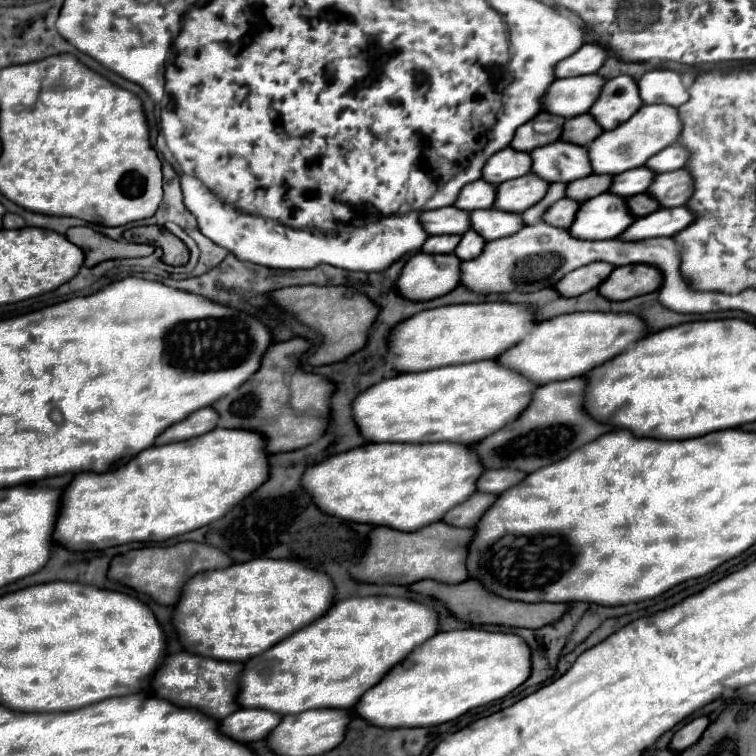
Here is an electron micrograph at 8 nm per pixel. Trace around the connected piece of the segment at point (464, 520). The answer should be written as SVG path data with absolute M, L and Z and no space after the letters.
M475 493L471 495L471 499L467 499L465 503L461 503L459 507L451 509L443 521L455 527L475 527L479 523L479 519L485 515L485 511L495 503L493 493Z

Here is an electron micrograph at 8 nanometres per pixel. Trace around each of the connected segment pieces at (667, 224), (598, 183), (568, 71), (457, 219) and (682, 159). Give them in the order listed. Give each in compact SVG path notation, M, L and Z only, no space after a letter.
M673 207L673 209L659 209L651 215L639 217L633 227L629 227L621 239L651 239L651 237L675 237L679 231L689 227L695 221L695 213L685 207Z
M589 175L577 181L571 181L567 185L567 197L577 199L577 201L587 201L591 197L597 197L611 187L611 175Z
M587 43L571 57L563 59L555 67L555 77L577 77L597 73L607 59L607 47L599 43Z
M441 207L435 211L423 211L421 213L421 225L429 235L443 235L443 233L457 233L463 235L469 231L469 211L463 211L459 207Z
M673 143L667 149L663 149L657 155L653 155L647 161L647 167L651 167L655 173L665 173L665 171L683 169L687 165L687 159L689 159L689 151L683 145Z

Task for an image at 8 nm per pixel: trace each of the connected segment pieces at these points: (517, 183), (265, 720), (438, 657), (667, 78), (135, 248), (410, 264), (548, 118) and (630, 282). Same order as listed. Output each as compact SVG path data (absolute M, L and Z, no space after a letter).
M535 173L511 179L497 187L495 207L509 213L521 213L527 207L539 203L539 199L543 199L543 195L547 193L547 187L549 183L543 183L543 179L539 179Z
M239 709L221 721L221 731L231 739L253 743L265 739L281 723L281 719L283 715L275 715L273 711Z
M457 629L457 631L441 631L423 647L415 649L407 655L405 661L395 665L375 687L371 687L355 705L359 717L367 719L377 727L433 727L445 721L457 719L463 713L487 705L491 701L503 699L521 683L531 677L531 649L523 637L515 633L501 633L501 631L483 631L483 629Z
M655 69L645 73L639 81L639 93L643 103L665 103L671 107L679 107L689 99L689 91L681 75L667 69Z
M71 227L67 231L67 239L75 243L85 253L85 265L93 267L107 259L121 259L121 257L145 257L153 253L153 245L137 245L109 239L89 227Z
M415 253L403 267L397 289L403 297L413 301L427 301L447 295L459 285L457 255L427 255Z
M543 111L515 131L511 147L517 149L517 151L527 151L529 153L535 147L543 147L547 143L553 143L561 137L563 123L565 123L563 117Z
M625 265L617 267L607 281L599 285L599 293L611 301L623 301L647 295L661 287L663 273L651 265Z

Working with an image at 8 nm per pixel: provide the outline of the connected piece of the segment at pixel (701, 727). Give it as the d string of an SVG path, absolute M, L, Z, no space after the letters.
M697 717L697 719L691 719L689 723L685 723L685 725L673 735L673 739L671 739L671 743L669 743L669 751L677 755L677 753L693 747L693 745L701 739L701 735L703 735L703 731L707 729L707 725L709 725L709 717Z

